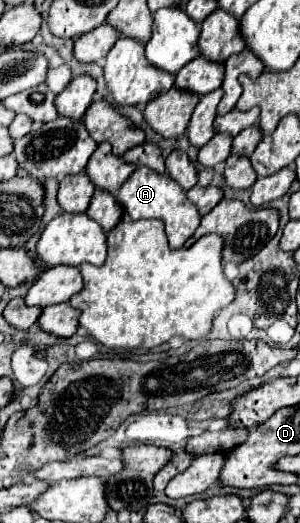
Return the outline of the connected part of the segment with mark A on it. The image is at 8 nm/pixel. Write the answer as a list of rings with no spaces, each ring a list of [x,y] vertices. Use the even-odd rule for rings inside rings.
[[[143,166],[137,168],[131,178],[121,186],[117,192],[117,202],[123,206],[125,214],[133,220],[141,218],[161,218],[165,222],[165,232],[169,238],[171,248],[181,248],[197,230],[201,216],[195,204],[191,204],[185,196],[185,190],[169,176],[169,174],[157,174],[155,170]]]

